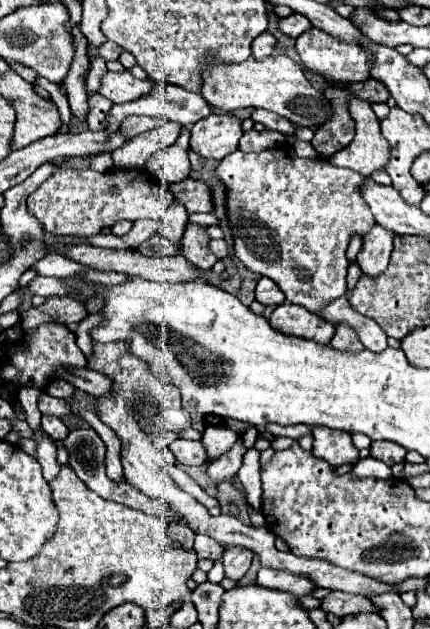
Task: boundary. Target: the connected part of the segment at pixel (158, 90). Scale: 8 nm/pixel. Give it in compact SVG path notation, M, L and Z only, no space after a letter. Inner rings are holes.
M156 85L152 93L132 103L114 105L108 115L106 131L118 131L122 119L128 115L166 117L168 121L176 121L180 125L190 127L196 121L208 117L210 113L210 105L202 99L200 93L192 93L176 85Z

